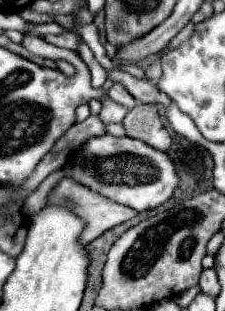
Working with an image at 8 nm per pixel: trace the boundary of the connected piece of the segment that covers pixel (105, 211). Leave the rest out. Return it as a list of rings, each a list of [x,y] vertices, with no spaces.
[[[63,178],[49,194],[47,198],[49,206],[65,206],[75,216],[79,216],[85,222],[85,230],[79,236],[81,244],[89,244],[95,238],[99,238],[105,230],[127,222],[137,212],[133,208],[115,204],[107,200],[105,196],[73,182],[71,178]]]

